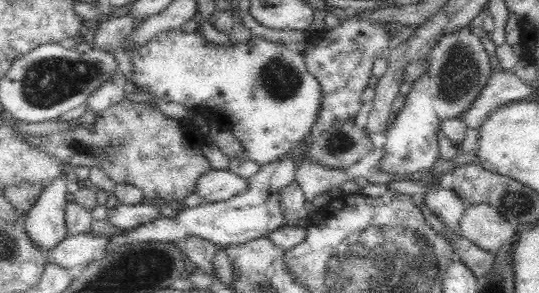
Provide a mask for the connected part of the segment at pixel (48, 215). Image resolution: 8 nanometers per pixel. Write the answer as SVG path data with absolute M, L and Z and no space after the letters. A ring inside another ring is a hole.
M62 172L59 178L45 185L21 227L43 253L67 237L64 209L71 198L67 183L67 175Z

